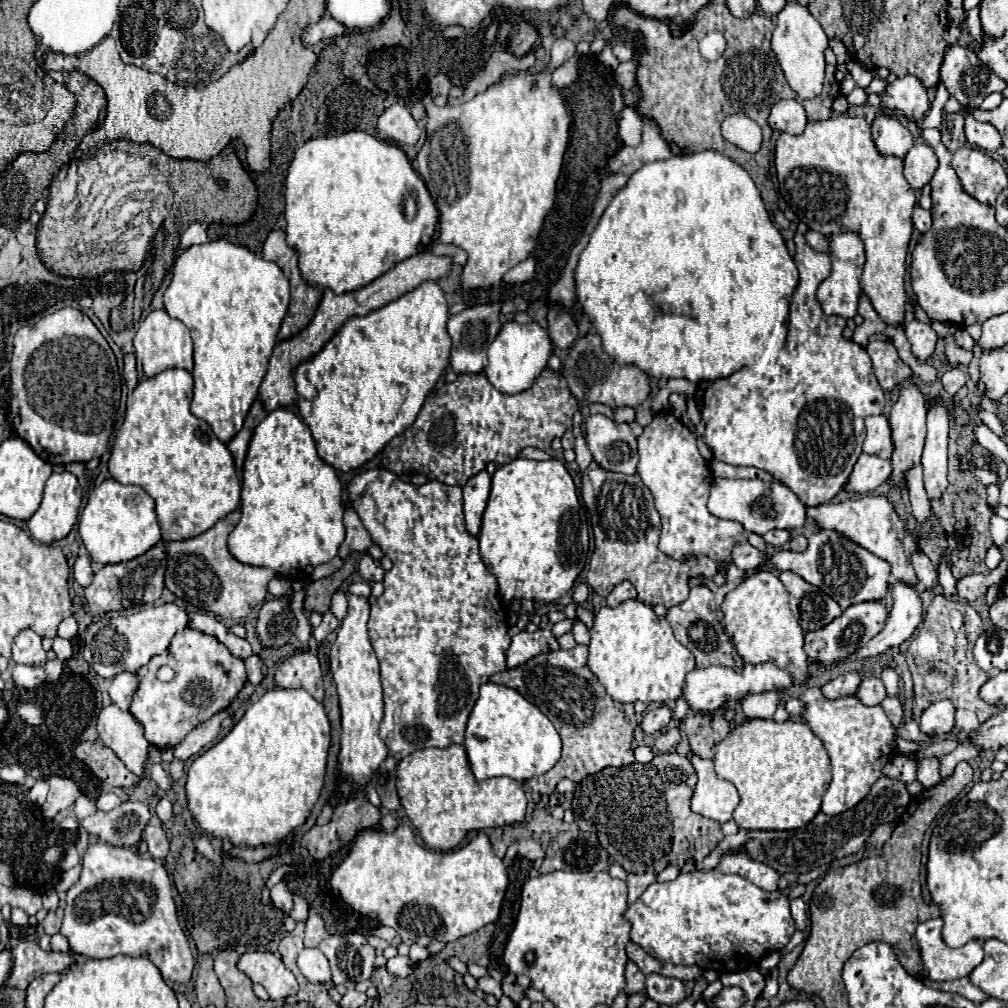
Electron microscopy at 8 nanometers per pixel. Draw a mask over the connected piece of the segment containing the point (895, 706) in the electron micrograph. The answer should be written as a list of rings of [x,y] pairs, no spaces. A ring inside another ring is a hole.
[[[886,697],[880,705],[884,707],[892,725],[900,725],[900,721],[902,721],[902,703],[900,703],[900,699],[898,697]]]

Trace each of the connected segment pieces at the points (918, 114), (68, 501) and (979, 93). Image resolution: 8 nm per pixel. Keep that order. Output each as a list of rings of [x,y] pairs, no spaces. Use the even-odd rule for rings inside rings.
[[[906,75],[906,77],[890,83],[888,95],[884,95],[880,105],[882,105],[882,109],[892,109],[890,115],[898,113],[898,115],[904,115],[904,117],[916,119],[916,121],[922,121],[930,111],[928,91],[926,91],[924,83],[914,75]]]
[[[52,473],[46,481],[44,499],[38,511],[28,519],[32,537],[40,543],[64,539],[78,519],[82,503],[82,487],[72,473]]]
[[[966,45],[948,47],[942,63],[942,83],[950,97],[956,97],[964,105],[980,105],[984,97],[1006,87],[1006,83],[984,67],[976,53]]]

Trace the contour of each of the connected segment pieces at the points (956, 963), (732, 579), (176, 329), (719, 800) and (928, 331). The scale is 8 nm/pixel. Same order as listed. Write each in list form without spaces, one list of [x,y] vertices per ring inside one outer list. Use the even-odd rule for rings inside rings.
[[[930,919],[916,927],[924,977],[932,981],[950,981],[968,977],[984,957],[978,941],[968,941],[960,949],[950,949],[942,939],[942,919]]]
[[[724,563],[724,569],[726,569],[726,575],[728,575],[728,583],[726,583],[722,589],[718,589],[718,593],[716,593],[716,599],[718,599],[718,601],[722,601],[724,595],[726,595],[728,591],[732,591],[732,589],[746,577],[746,571],[740,571],[734,563]]]
[[[152,311],[146,319],[142,319],[138,333],[134,337],[136,359],[142,363],[144,375],[154,377],[166,369],[186,369],[192,371],[192,339],[190,331],[176,319],[168,317],[166,311]]]
[[[692,755],[690,761],[698,775],[698,783],[692,795],[692,811],[718,823],[730,821],[740,801],[736,787],[716,775],[714,761],[706,761],[696,755]]]
[[[914,319],[912,323],[904,325],[904,331],[906,331],[906,337],[912,345],[912,353],[918,359],[926,361],[934,353],[934,347],[936,347],[936,341],[938,341],[938,335],[934,333],[934,329],[928,323]]]

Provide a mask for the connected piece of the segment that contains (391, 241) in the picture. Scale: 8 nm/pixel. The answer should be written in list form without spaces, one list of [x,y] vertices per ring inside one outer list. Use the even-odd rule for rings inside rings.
[[[348,131],[334,137],[306,141],[294,155],[286,177],[286,243],[298,253],[298,267],[308,285],[328,287],[334,293],[350,293],[366,287],[396,263],[416,255],[432,243],[438,209],[424,181],[412,169],[406,153],[364,131]]]

